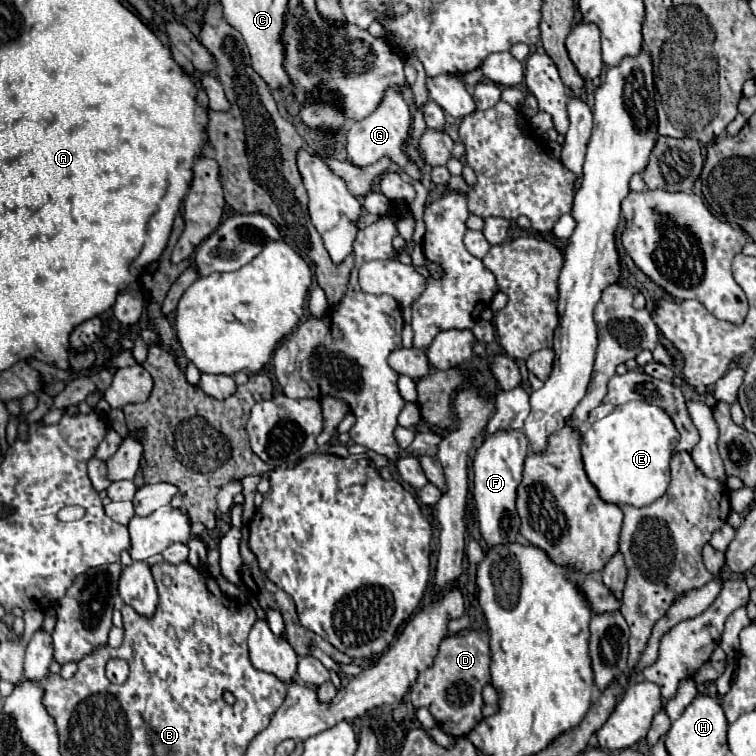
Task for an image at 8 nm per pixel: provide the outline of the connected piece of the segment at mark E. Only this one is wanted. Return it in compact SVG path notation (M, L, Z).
M628 401L624 405L618 405L622 409L614 409L604 419L598 419L584 435L582 435L582 461L584 471L590 479L590 483L596 487L598 495L606 503L614 505L634 505L644 507L662 497L670 485L670 457L674 447L678 445L678 431L672 425L670 417L656 405L648 405L644 401Z

